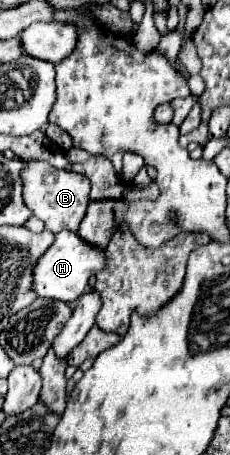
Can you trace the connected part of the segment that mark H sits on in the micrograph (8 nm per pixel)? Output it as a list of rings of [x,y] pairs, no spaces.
[[[62,230],[56,234],[54,244],[36,262],[32,290],[40,298],[52,298],[52,300],[64,300],[64,302],[78,300],[84,294],[88,278],[98,270],[102,270],[102,266],[106,266],[104,250],[94,250],[94,246],[80,242],[78,234],[70,234]]]

